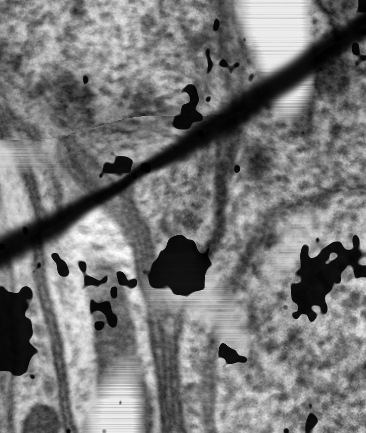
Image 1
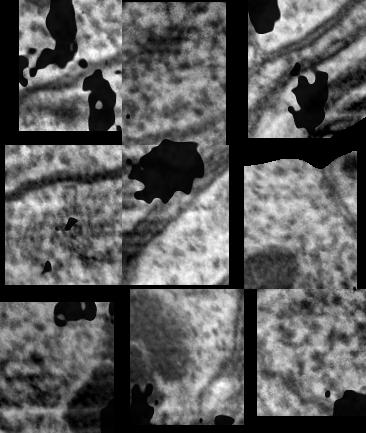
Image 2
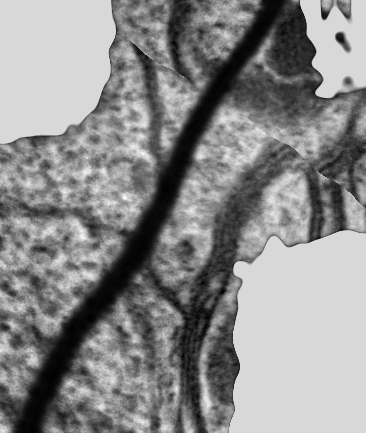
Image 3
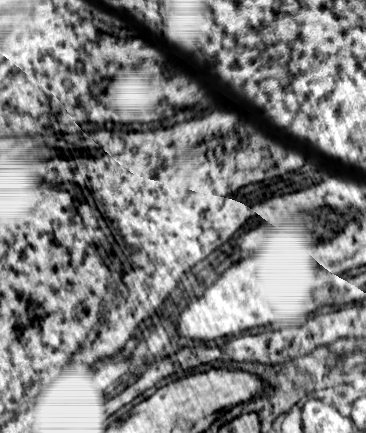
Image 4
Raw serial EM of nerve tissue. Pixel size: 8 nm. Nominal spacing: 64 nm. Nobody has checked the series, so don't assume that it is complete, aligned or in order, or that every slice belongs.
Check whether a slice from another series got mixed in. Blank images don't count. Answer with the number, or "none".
none

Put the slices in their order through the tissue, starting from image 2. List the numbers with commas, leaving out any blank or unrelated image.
2, 3, 1, 4

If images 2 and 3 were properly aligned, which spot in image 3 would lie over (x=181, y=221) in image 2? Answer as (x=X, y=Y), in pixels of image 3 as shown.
(x=231, y=288)

